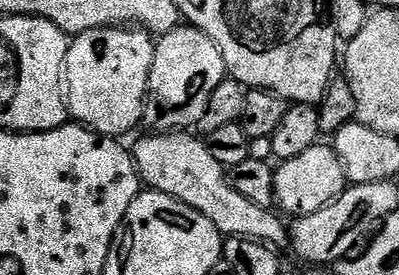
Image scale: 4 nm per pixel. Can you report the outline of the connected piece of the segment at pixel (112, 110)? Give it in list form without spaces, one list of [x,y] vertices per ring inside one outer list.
[[[110,27],[108,29],[92,29],[86,33],[78,33],[69,42],[67,59],[65,60],[64,84],[67,86],[67,109],[74,122],[80,123],[93,130],[94,133],[101,134],[102,137],[112,137],[114,139],[124,138],[124,133],[129,133],[138,124],[142,124],[145,116],[145,96],[149,94],[149,76],[151,75],[151,63],[153,62],[153,50],[155,41],[148,32],[136,31],[129,27]]]

